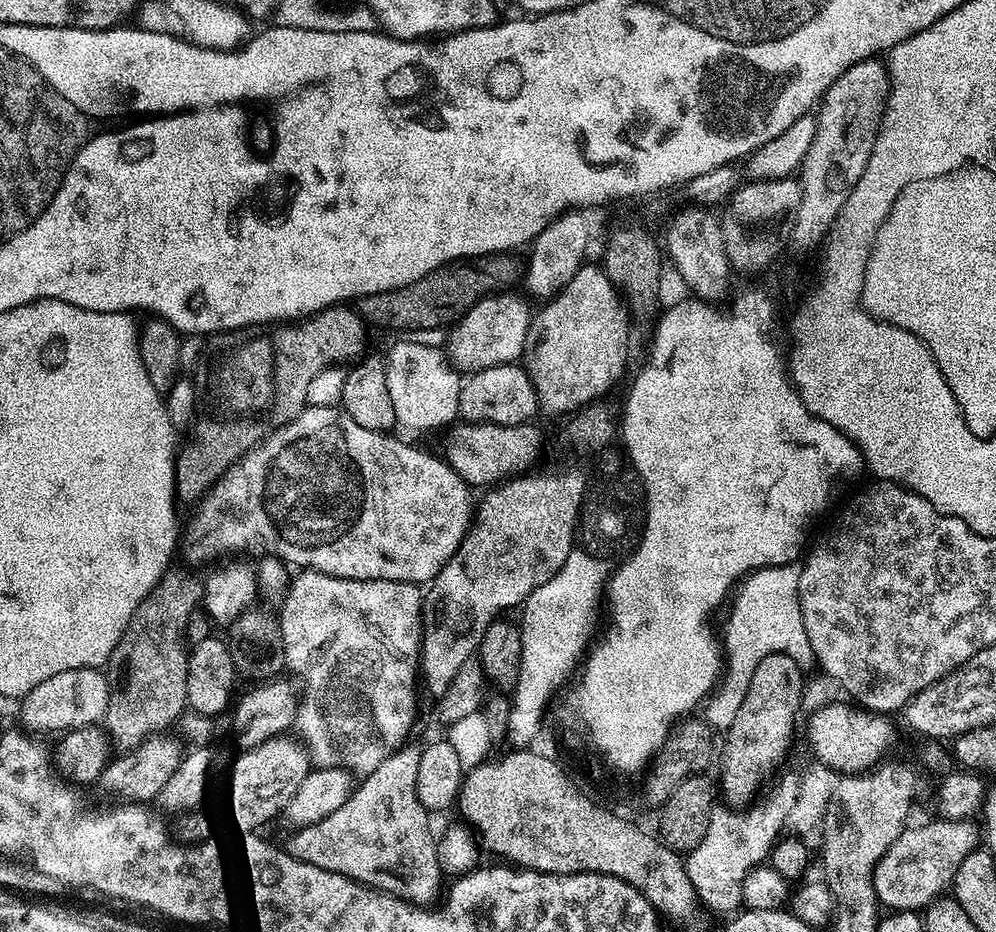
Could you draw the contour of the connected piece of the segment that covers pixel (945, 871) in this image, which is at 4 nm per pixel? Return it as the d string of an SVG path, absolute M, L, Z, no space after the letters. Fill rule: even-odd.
M936 818L924 826L907 827L890 846L872 871L877 901L893 911L919 911L926 908L951 885L960 864L980 839L979 831L963 820Z

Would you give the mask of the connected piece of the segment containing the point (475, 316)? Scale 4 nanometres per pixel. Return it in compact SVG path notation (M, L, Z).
M512 290L481 296L459 317L454 326L456 329L451 329L446 352L457 369L473 374L500 364L515 364L523 357L530 323L529 317L524 317L528 304L518 293L508 291Z

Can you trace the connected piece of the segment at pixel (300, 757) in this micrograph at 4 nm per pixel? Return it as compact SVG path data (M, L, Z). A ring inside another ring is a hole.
M291 735L275 736L262 746L243 749L232 764L232 789L228 792L228 804L232 807L232 820L244 834L260 830L267 820L283 813L294 798L298 786L314 768L309 749L303 743L291 740Z

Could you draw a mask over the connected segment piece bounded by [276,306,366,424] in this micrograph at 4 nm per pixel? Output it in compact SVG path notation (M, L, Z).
M348 306L324 308L319 314L304 318L304 332L296 332L295 322L284 322L284 332L276 332L276 348L280 348L280 364L276 364L276 376L280 376L280 408L276 408L276 416L280 420L289 424L306 406L300 400L300 368L316 368L323 373L335 360L355 361L361 355L364 331L364 320Z

